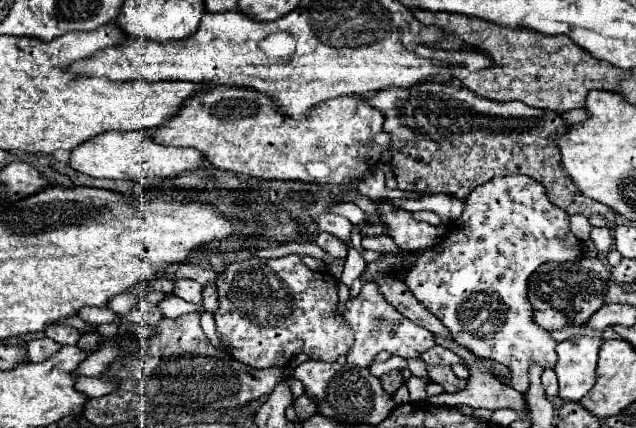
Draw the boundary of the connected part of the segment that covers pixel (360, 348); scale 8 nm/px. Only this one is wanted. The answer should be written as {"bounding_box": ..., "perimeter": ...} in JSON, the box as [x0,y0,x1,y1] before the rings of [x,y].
{"bounding_box":[336,282,434,366],"perimeter":[[[366,282],[356,298],[350,298],[346,304],[338,304],[336,312],[354,330],[354,344],[346,354],[346,360],[354,366],[370,366],[370,362],[382,350],[388,350],[390,354],[396,354],[402,358],[418,358],[422,352],[434,346],[432,332],[404,318],[396,308],[392,308],[384,300],[384,296],[378,294],[378,286],[374,282]]]}

